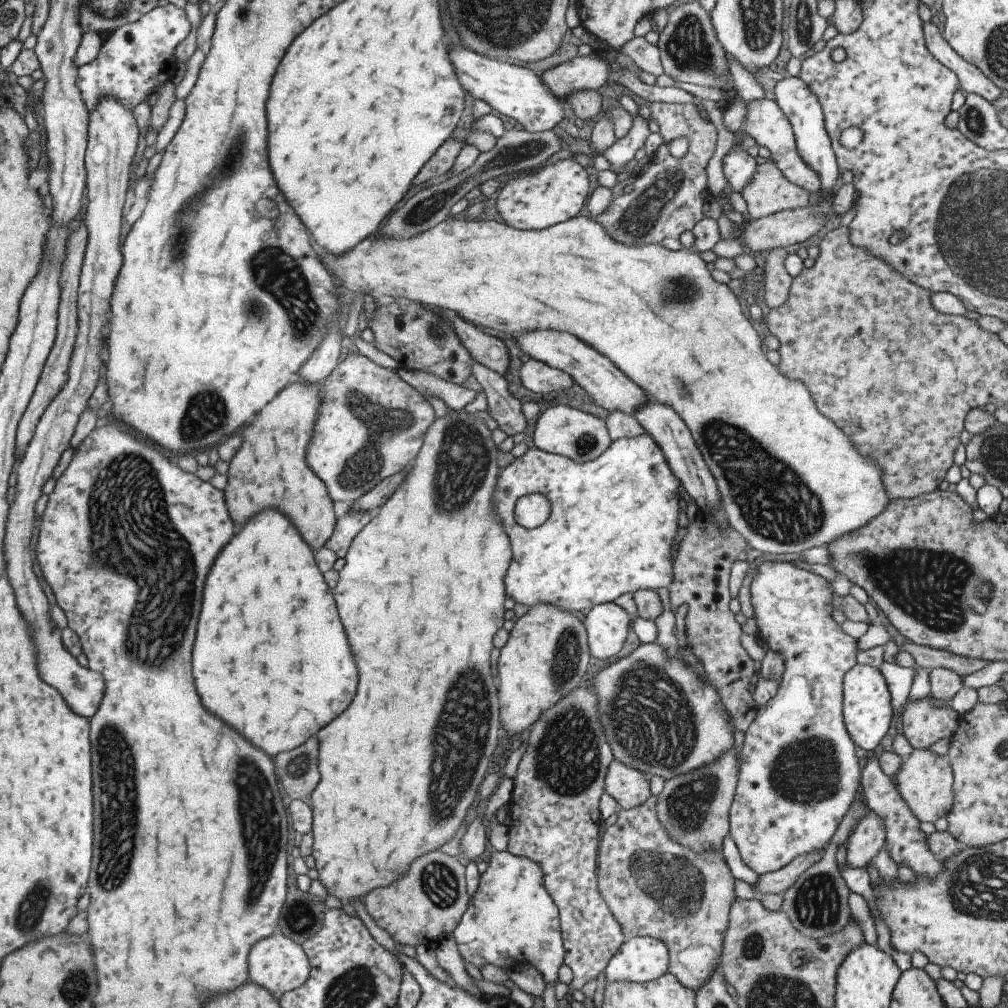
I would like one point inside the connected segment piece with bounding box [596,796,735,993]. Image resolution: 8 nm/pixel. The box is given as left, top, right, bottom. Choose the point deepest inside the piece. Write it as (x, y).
(654, 887)

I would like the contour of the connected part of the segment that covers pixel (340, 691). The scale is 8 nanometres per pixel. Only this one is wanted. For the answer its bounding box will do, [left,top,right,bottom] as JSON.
[191,510,357,758]

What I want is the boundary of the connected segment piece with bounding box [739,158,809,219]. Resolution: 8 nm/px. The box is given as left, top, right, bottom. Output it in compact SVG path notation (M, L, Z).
M768 158L762 164L756 164L751 180L740 190L739 194L745 201L748 216L752 219L763 218L777 211L792 211L807 204L808 192L791 184L777 168L777 165Z

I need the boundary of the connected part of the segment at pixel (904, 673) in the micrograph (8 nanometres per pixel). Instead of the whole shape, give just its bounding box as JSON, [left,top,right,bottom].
[878,661,913,715]

